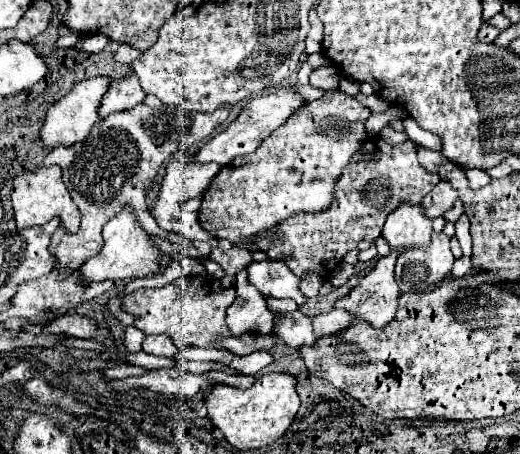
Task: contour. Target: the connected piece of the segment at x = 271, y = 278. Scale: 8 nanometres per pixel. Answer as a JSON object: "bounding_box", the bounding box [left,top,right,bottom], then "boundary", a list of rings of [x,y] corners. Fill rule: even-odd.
{"bounding_box":[247,260,305,306],"boundary":[[[279,260],[251,262],[247,266],[247,280],[263,296],[293,298],[299,306],[305,302],[305,296],[299,292],[299,278],[287,268],[285,262]]]}

